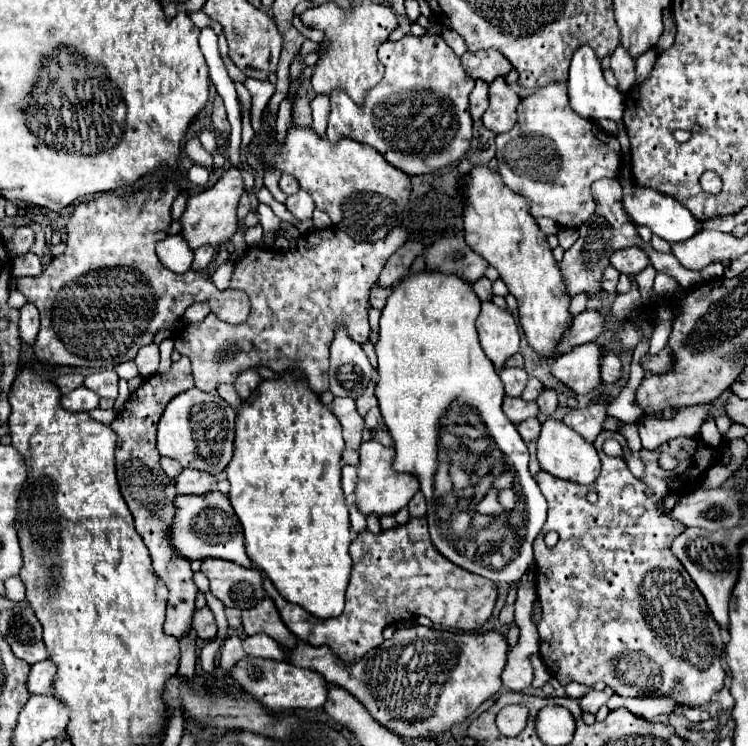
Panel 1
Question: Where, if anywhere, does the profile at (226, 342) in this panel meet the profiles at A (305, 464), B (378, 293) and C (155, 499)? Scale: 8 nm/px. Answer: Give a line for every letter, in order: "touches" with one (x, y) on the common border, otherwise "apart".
A: touches (302, 380)
B: touches (369, 294)
C: touches (190, 368)

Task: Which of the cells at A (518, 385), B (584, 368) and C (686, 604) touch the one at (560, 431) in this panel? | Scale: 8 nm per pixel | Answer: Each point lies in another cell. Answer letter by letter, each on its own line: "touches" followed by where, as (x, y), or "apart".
A: apart
B: apart
C: touches (572, 481)

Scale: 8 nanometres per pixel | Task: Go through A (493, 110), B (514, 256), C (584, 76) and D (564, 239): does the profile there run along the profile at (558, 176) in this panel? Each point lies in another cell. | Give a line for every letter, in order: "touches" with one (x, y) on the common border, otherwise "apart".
A: touches (516, 118)
B: touches (516, 193)
C: touches (573, 109)
D: touches (569, 227)

